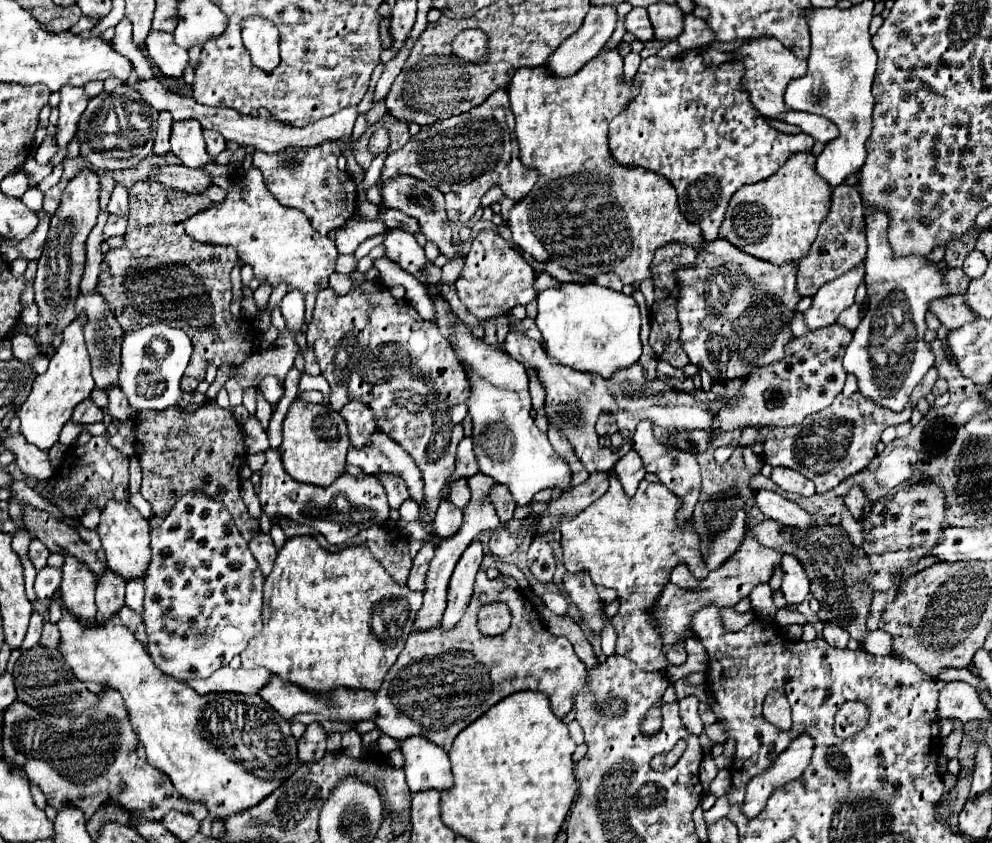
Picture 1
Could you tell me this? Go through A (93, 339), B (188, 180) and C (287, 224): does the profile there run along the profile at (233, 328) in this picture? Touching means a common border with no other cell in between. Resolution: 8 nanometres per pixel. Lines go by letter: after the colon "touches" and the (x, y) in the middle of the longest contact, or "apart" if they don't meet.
A: touches (110, 309)
B: touches (172, 188)
C: touches (204, 242)

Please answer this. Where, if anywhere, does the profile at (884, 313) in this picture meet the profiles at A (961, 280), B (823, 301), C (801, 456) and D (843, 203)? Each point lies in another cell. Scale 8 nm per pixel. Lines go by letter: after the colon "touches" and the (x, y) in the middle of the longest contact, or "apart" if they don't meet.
A: touches (942, 281)
B: touches (864, 271)
C: touches (890, 408)
D: touches (865, 235)

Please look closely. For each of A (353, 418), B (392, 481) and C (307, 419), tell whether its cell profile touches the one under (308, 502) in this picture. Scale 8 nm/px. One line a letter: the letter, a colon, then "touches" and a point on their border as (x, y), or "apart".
A: apart
B: touches (385, 491)
C: touches (300, 480)

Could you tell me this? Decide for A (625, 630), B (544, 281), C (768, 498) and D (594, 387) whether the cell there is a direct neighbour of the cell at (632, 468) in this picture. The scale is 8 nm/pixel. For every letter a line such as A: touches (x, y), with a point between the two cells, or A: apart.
A: touches (623, 487)
B: apart
C: apart
D: touches (621, 457)

